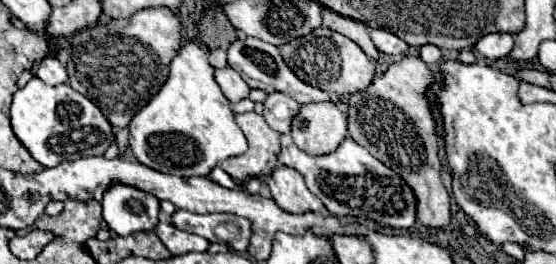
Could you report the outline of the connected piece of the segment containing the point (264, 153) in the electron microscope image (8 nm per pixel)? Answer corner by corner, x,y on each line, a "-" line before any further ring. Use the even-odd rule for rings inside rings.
255,112
235,114
237,126
243,130
249,150
243,156
233,156
223,160
219,166
233,178
233,180
249,180
269,176
279,166
279,132
271,130
263,116

